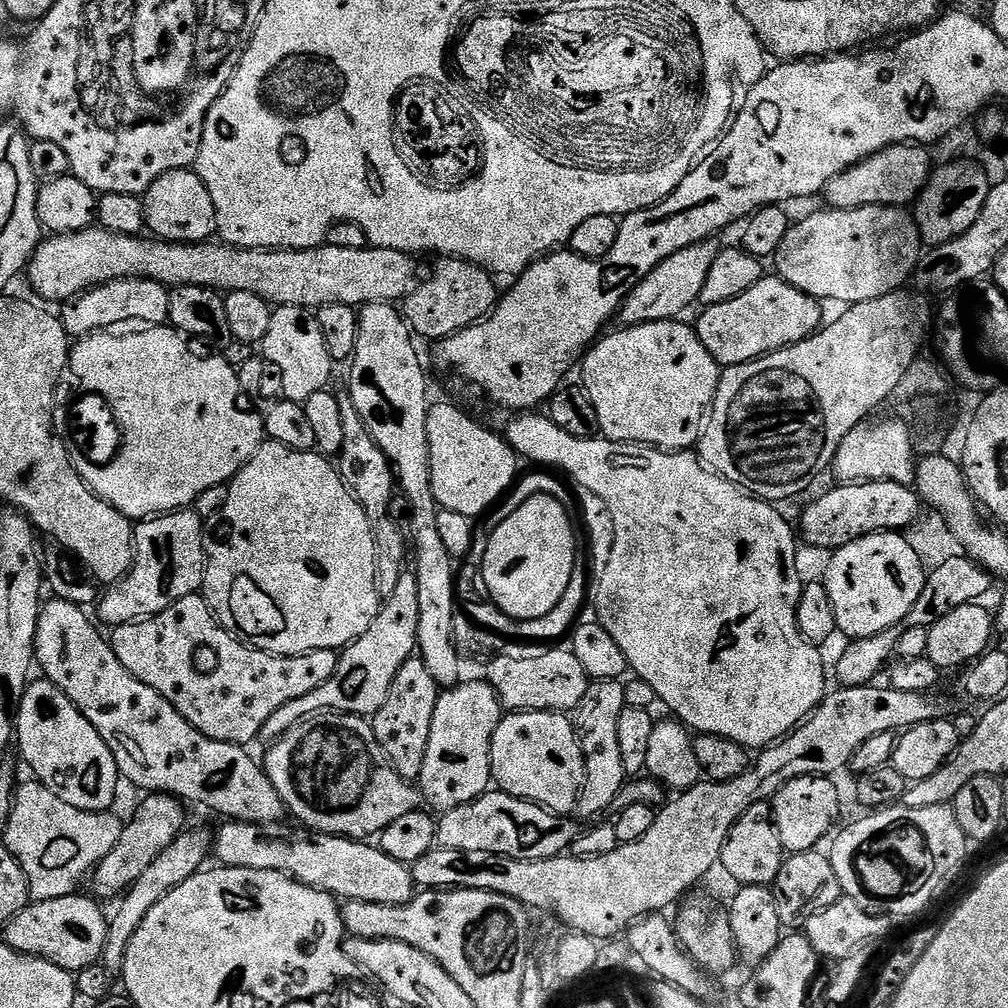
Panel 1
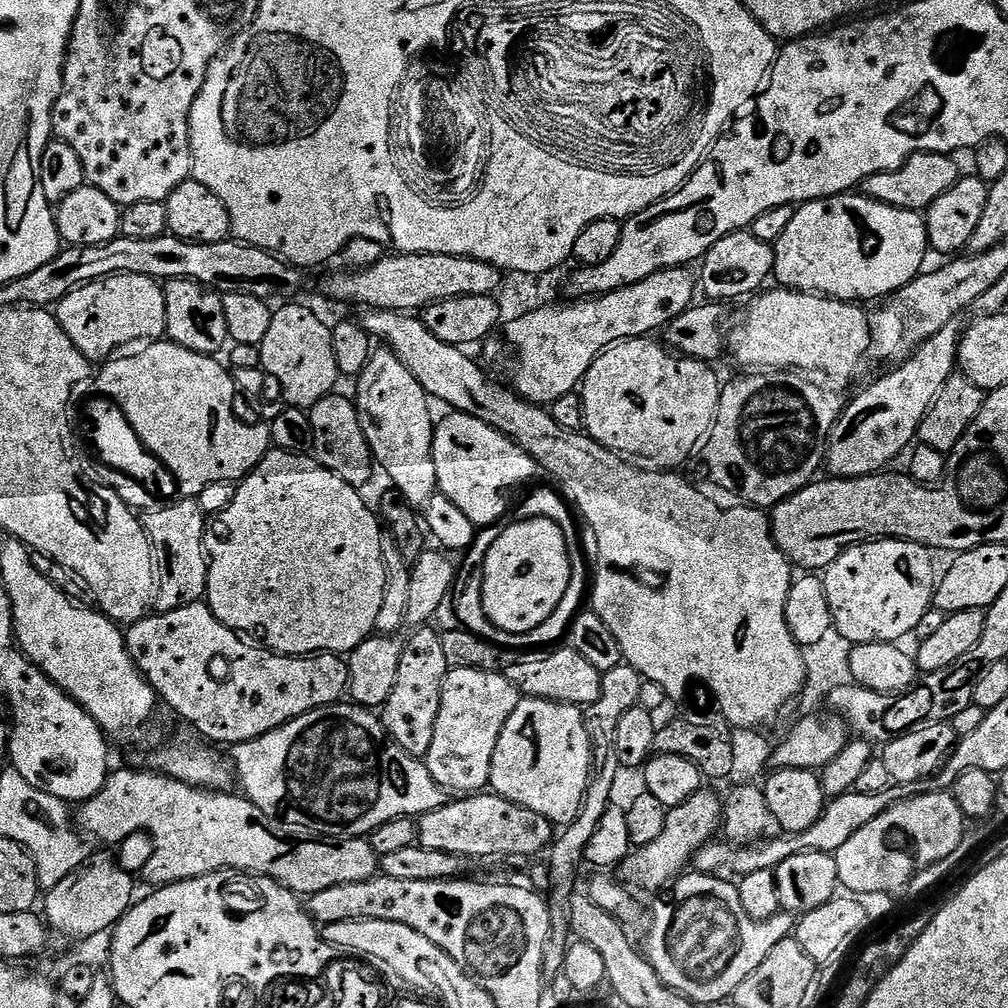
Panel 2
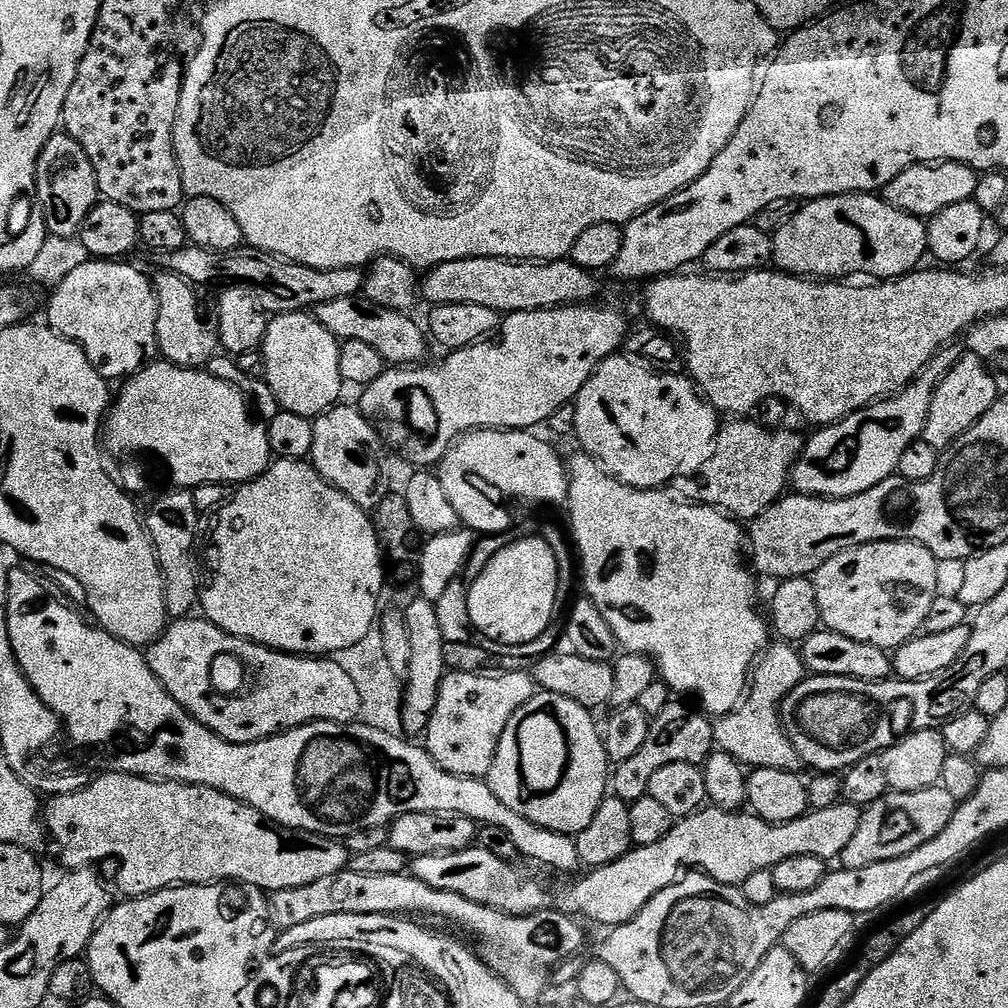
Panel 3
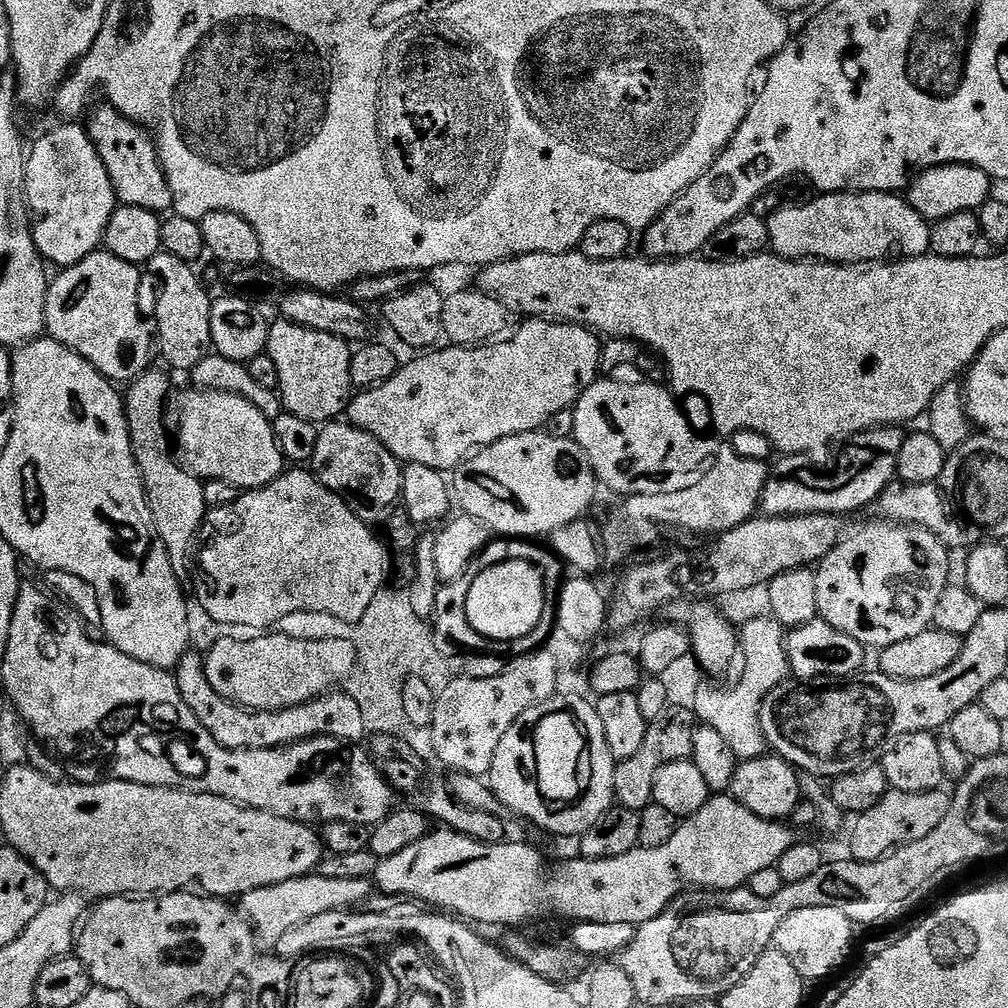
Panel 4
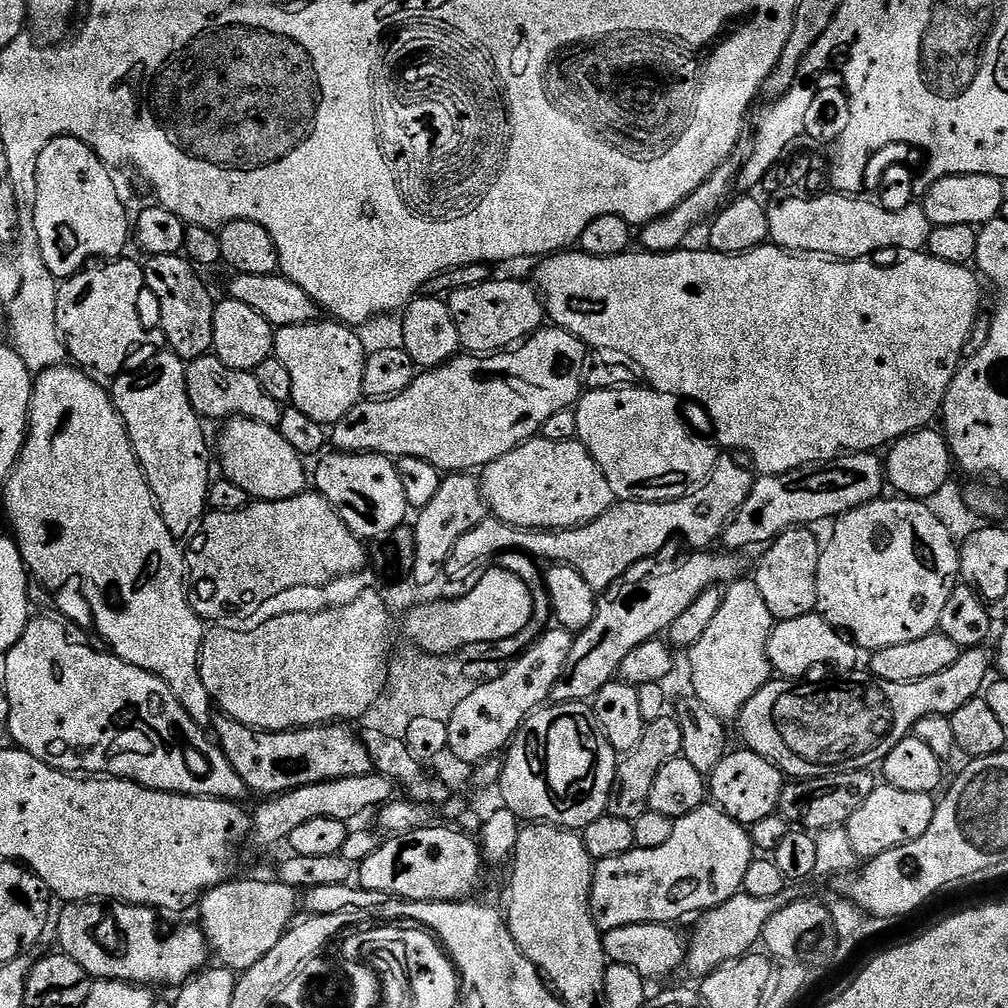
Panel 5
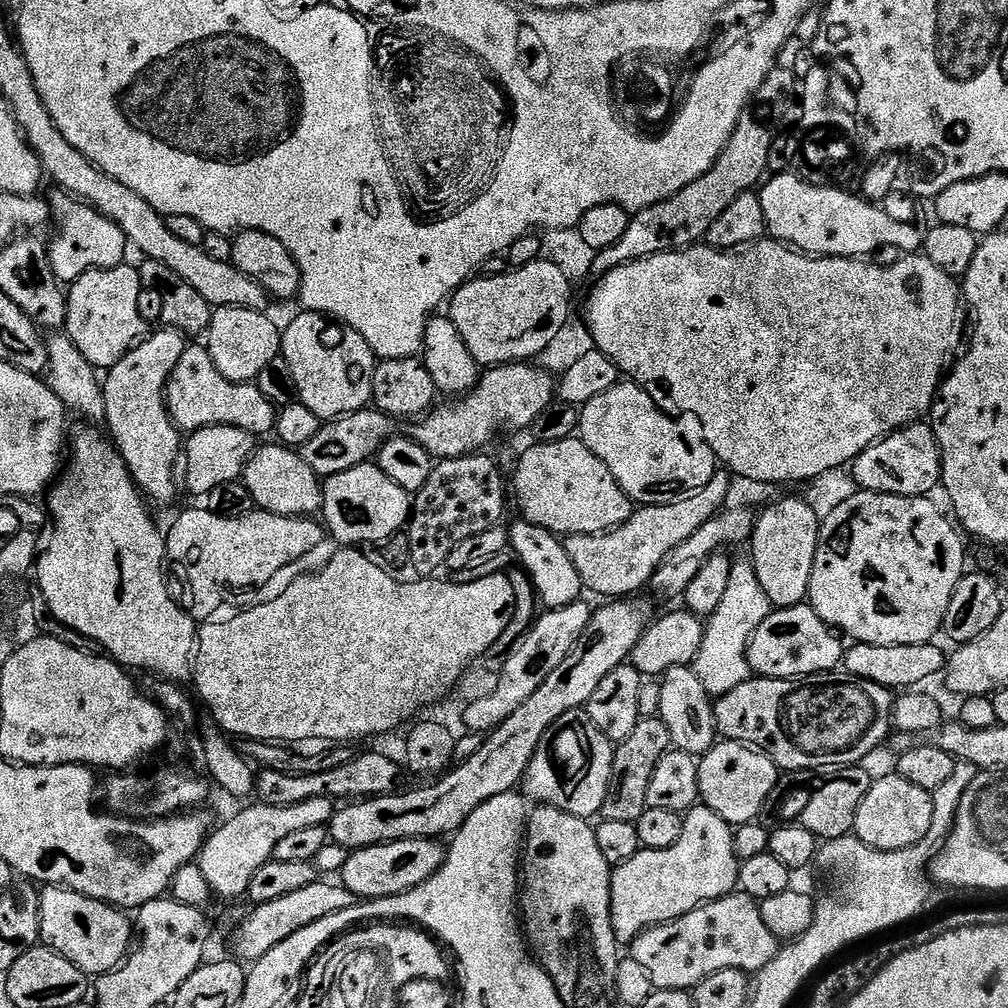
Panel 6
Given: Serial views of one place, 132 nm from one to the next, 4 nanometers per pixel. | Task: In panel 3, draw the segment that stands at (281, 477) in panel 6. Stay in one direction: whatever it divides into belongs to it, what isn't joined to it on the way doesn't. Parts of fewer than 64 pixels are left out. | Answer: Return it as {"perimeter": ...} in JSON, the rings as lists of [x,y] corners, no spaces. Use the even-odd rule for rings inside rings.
{"perimeter":[[[160,358],[145,364],[136,375],[127,377],[124,386],[106,417],[102,440],[107,455],[116,459],[115,471],[125,489],[132,490],[135,486],[136,472],[141,472],[148,480],[173,480],[176,483],[173,485],[180,490],[207,484],[239,486],[263,474],[273,459],[268,429],[263,423],[252,421],[248,413],[250,404],[244,393],[230,386],[230,382],[222,382],[222,378],[214,378],[206,370],[183,368]]]}

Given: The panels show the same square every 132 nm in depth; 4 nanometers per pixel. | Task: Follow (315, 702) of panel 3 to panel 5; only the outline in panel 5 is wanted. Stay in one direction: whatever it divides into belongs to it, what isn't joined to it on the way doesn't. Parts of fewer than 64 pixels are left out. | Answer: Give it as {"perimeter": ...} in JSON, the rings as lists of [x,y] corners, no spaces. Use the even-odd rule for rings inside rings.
{"perimeter":[[[220,714],[213,719],[210,728],[230,766],[238,778],[242,778],[245,789],[249,793],[261,792],[264,798],[281,796],[283,792],[307,784],[365,776],[374,770],[361,737],[352,733],[348,729],[351,727],[344,722],[292,728],[289,732],[264,732],[261,728],[251,728]]]}

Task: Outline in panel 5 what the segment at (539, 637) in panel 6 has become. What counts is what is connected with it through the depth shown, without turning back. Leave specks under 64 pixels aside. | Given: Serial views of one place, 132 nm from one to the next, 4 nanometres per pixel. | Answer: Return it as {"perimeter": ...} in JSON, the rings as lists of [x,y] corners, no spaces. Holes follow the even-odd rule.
{"perimeter":[[[556,626],[545,631],[531,647],[505,667],[500,681],[487,683],[486,688],[459,703],[447,721],[448,750],[453,752],[454,757],[473,766],[499,757],[524,725],[524,719],[549,703],[554,682],[558,682],[566,666],[566,658],[570,658],[573,639],[573,633],[567,628]]]}

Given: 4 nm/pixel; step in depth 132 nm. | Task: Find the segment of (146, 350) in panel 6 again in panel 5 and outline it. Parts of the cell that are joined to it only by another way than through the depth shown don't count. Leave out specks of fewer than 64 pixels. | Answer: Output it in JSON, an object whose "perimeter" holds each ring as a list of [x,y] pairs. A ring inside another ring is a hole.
{"perimeter":[[[170,350],[163,351],[150,357],[141,368],[115,377],[110,395],[116,413],[128,428],[134,454],[156,499],[162,522],[166,522],[166,530],[183,538],[199,525],[208,508],[208,486],[214,479],[214,464],[208,461],[210,440],[204,437],[202,418],[194,410],[186,390],[186,362]]]}

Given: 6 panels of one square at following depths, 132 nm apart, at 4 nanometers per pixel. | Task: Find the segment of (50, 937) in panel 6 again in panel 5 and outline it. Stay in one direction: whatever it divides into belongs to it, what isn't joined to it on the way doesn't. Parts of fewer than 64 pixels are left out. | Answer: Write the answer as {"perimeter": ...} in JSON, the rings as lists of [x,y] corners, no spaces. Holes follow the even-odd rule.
{"perimeter":[[[69,903],[61,910],[60,921],[56,924],[59,951],[78,962],[78,966],[96,980],[122,980],[141,986],[183,985],[209,963],[210,949],[204,929],[195,923],[184,924],[169,936],[160,936],[156,916],[153,909],[135,904]]]}

